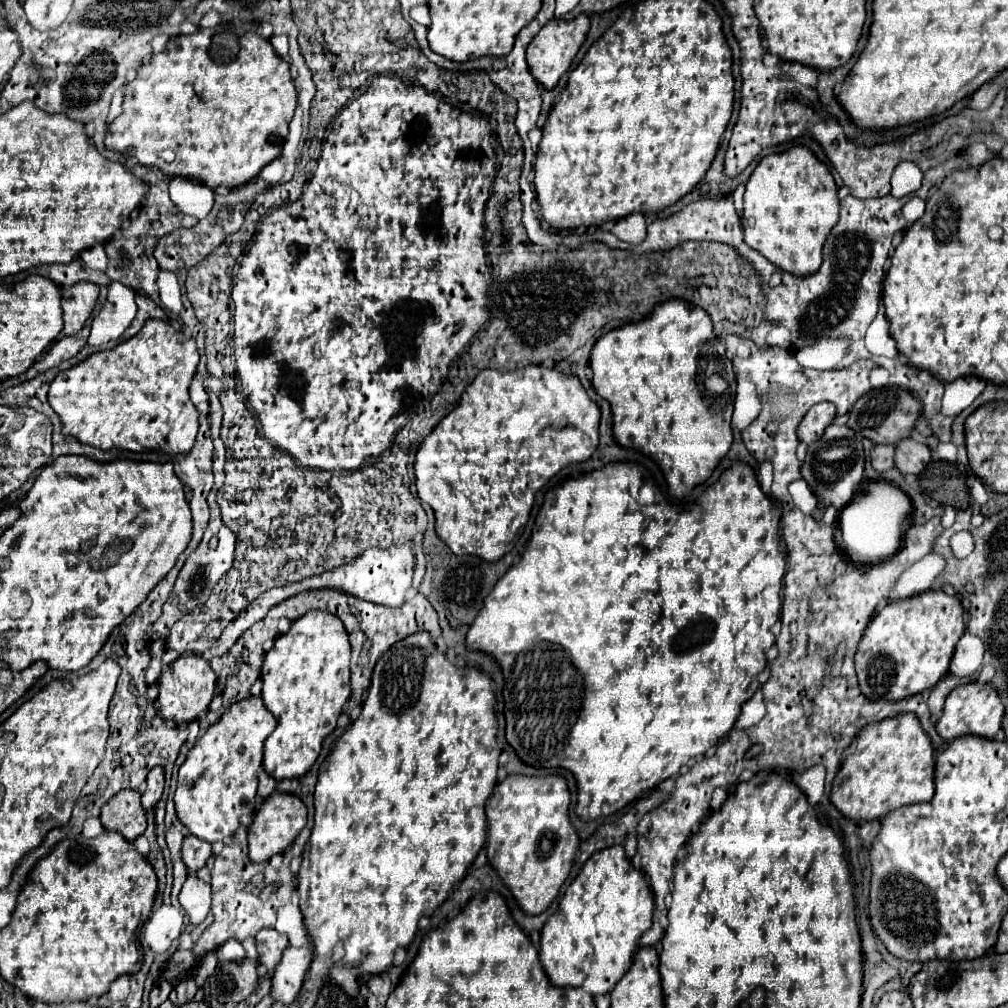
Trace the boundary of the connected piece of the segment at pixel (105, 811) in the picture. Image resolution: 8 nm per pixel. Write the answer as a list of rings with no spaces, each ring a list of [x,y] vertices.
[[[131,789],[119,791],[103,805],[99,819],[107,831],[121,833],[127,841],[135,841],[135,837],[139,837],[147,827],[141,793]]]

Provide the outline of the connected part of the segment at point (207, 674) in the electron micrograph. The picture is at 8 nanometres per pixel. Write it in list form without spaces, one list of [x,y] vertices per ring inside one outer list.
[[[181,655],[175,663],[165,667],[159,679],[157,707],[159,707],[161,717],[171,719],[175,723],[189,723],[193,719],[199,719],[209,709],[215,683],[217,683],[217,675],[211,669],[209,661],[205,661],[201,655]]]

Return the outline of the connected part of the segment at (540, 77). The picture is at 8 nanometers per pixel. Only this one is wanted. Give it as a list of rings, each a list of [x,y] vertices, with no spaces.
[[[577,15],[571,21],[551,19],[527,47],[527,65],[531,69],[531,75],[547,89],[553,89],[561,79],[561,75],[571,67],[571,61],[575,59],[579,47],[583,45],[589,27],[591,27],[591,19],[587,15]]]

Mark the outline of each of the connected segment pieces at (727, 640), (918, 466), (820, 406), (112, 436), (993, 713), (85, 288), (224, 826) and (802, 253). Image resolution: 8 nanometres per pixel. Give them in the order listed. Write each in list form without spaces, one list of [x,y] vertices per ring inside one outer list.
[[[613,461],[577,479],[567,479],[547,493],[521,561],[499,579],[499,585],[491,591],[491,597],[487,597],[467,633],[469,649],[493,655],[503,667],[505,735],[509,745],[529,765],[569,769],[579,785],[575,813],[583,819],[615,813],[641,793],[677,775],[681,767],[691,763],[695,757],[705,755],[709,747],[733,729],[741,715],[741,705],[751,699],[761,685],[759,673],[767,665],[765,651],[775,643],[771,627],[779,621],[781,587],[787,569],[787,557],[781,549],[779,535],[781,505],[771,495],[763,493],[755,469],[743,461],[735,461],[727,471],[723,471],[719,481],[707,487],[698,500],[686,508],[671,503],[655,483],[649,483],[643,477],[639,465],[629,461]]]
[[[913,439],[897,443],[895,465],[901,473],[921,473],[931,463],[931,449]]]
[[[817,403],[813,405],[799,425],[799,439],[807,445],[815,443],[827,425],[831,425],[837,417],[837,409],[833,403]]]
[[[149,319],[143,329],[125,343],[113,349],[99,351],[79,361],[67,371],[61,371],[49,387],[49,405],[61,417],[63,433],[77,437],[81,443],[99,449],[129,449],[129,451],[151,451],[159,449],[165,453],[187,453],[195,445],[197,437],[197,409],[189,399],[189,385],[197,371],[199,353],[195,339],[183,331],[175,331],[167,321]]]
[[[971,681],[971,683],[963,683],[957,685],[943,707],[943,715],[937,721],[937,731],[943,739],[951,741],[955,737],[961,735],[981,735],[981,737],[995,737],[1001,729],[1001,721],[1005,715],[1005,707],[1001,703],[1001,697],[997,693],[997,689],[991,683],[979,683],[979,681]]]
[[[85,281],[71,285],[63,293],[63,301],[61,301],[61,307],[65,313],[63,315],[63,321],[65,321],[63,335],[73,335],[83,327],[83,323],[89,319],[97,303],[97,297],[99,297],[99,285],[85,283]]]
[[[251,695],[243,701],[231,705],[223,717],[213,723],[207,733],[195,743],[189,751],[185,763],[179,767],[179,785],[175,791],[175,809],[179,821],[189,829],[191,835],[197,835],[203,841],[229,841],[239,827],[241,815],[247,815],[255,809],[255,795],[257,795],[257,773],[263,761],[263,743],[273,733],[277,721],[271,711],[267,711],[263,699]]]
[[[795,145],[781,153],[771,153],[759,161],[755,171],[747,181],[745,191],[745,209],[743,209],[743,229],[747,245],[763,253],[771,263],[779,269],[789,271],[793,275],[811,275],[821,265],[821,249],[823,243],[839,219],[839,197],[837,185],[829,167],[819,161],[813,151],[805,145]]]

